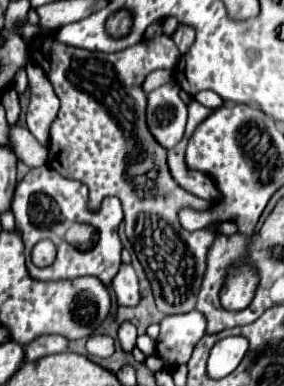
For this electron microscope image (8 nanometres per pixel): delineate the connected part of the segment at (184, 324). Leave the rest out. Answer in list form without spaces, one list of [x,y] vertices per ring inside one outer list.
[[[192,311],[176,317],[162,319],[162,331],[156,341],[156,353],[168,363],[168,369],[186,363],[194,345],[206,333],[206,319],[202,313]]]

